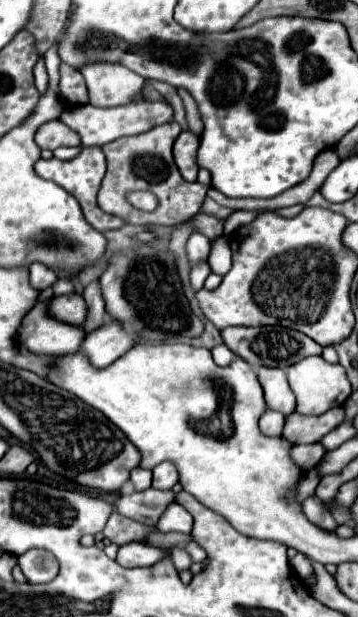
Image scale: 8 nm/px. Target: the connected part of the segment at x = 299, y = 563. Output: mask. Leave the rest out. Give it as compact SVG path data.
M297 554L293 560L291 560L291 568L293 568L293 572L297 574L297 576L301 576L301 578L309 578L309 576L313 576L313 568L311 568L311 562L309 562L309 558L307 556L303 556L303 554Z

